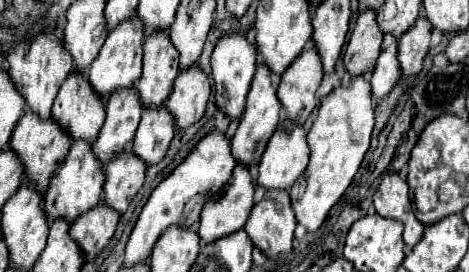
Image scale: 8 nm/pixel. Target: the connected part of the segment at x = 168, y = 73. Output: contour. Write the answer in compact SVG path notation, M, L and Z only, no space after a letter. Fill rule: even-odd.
M150 33L144 41L144 69L138 81L142 105L162 105L178 71L178 49L174 49L168 33Z

